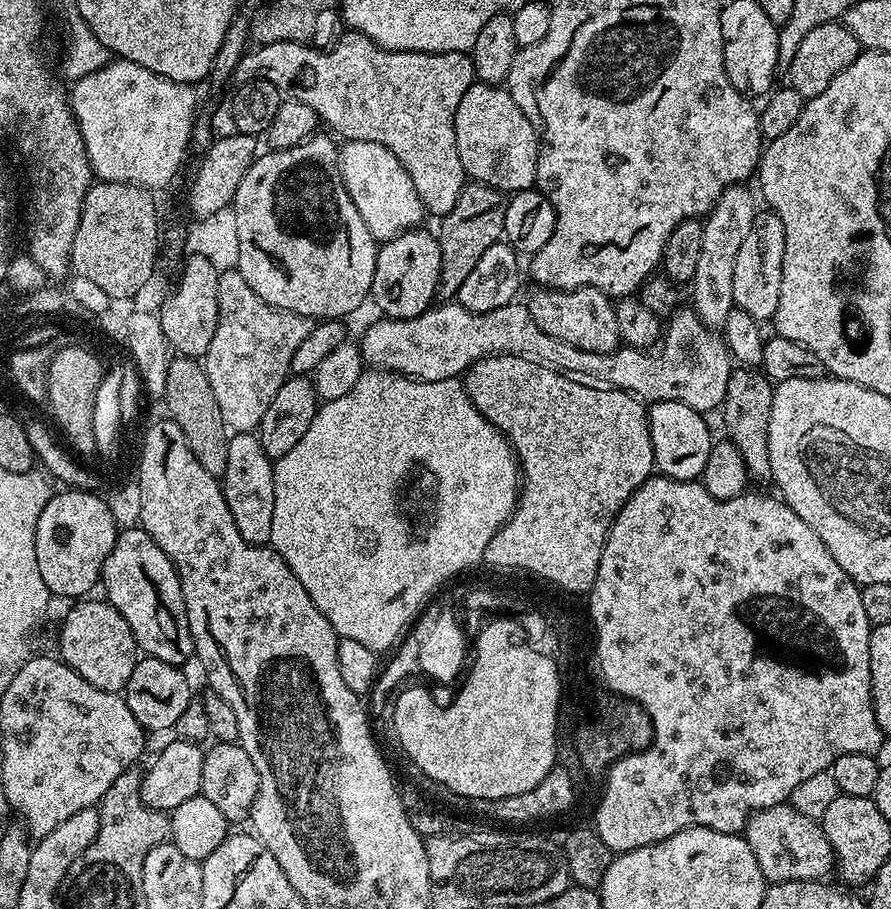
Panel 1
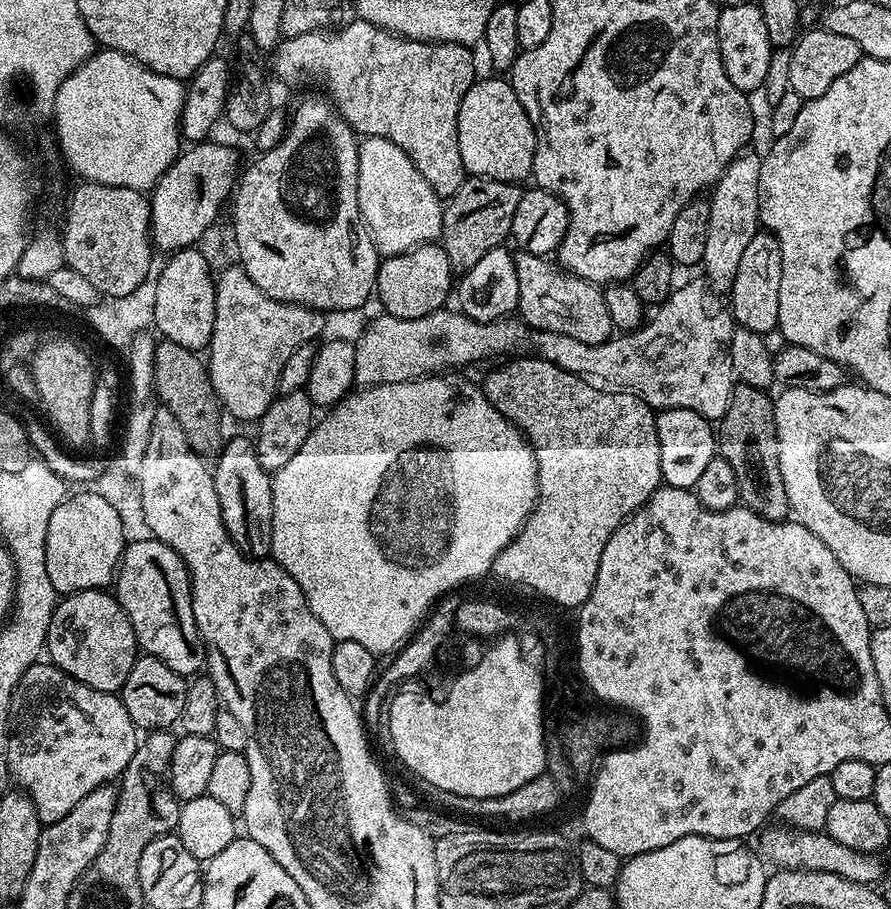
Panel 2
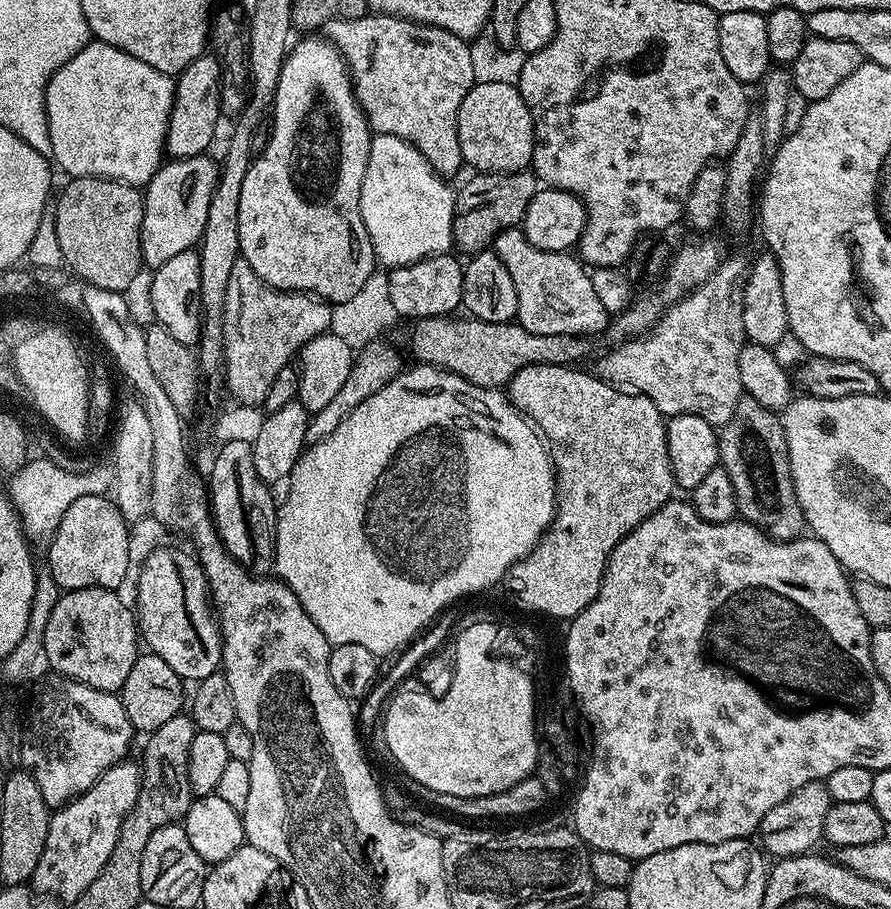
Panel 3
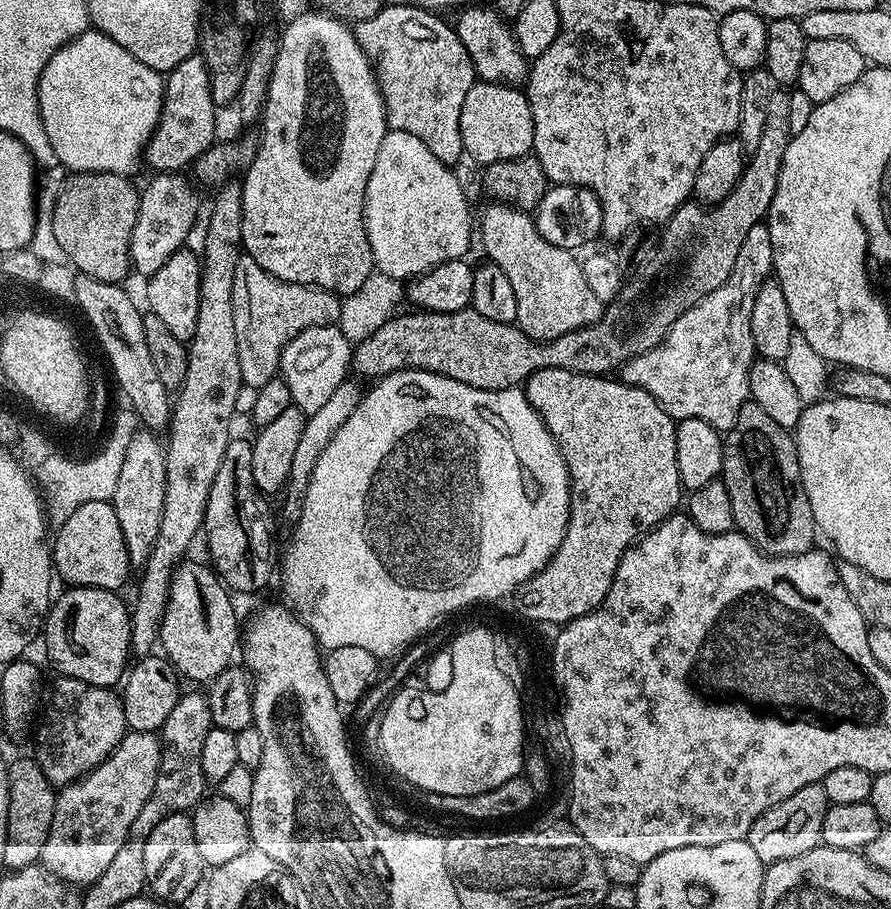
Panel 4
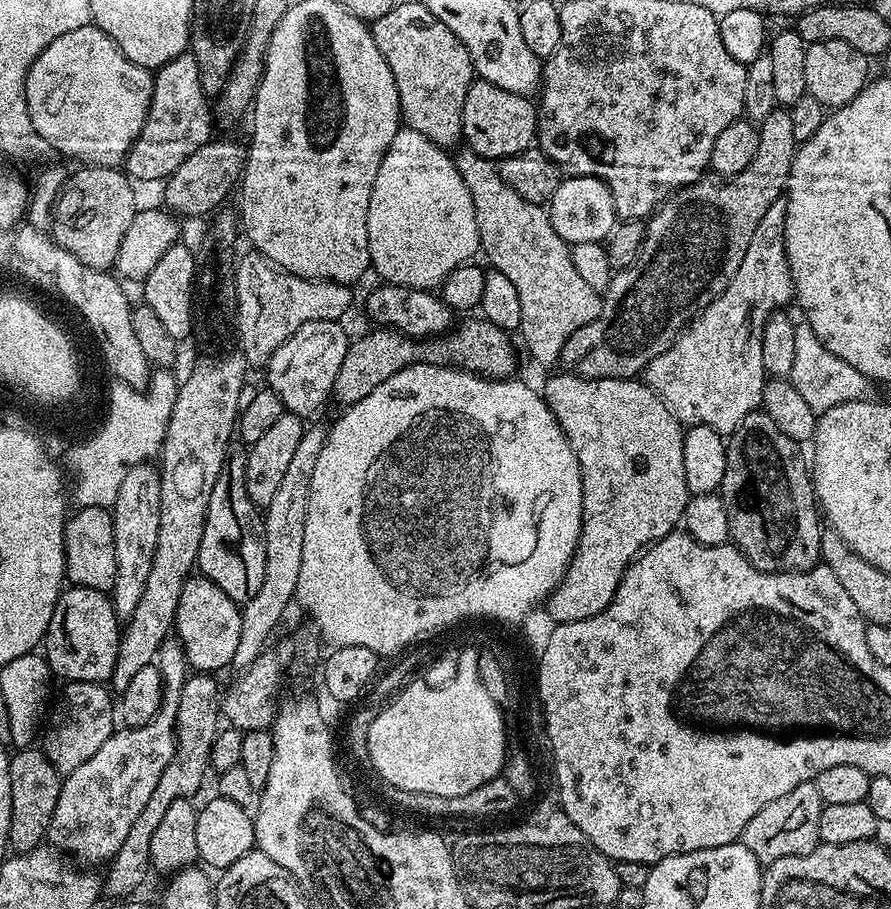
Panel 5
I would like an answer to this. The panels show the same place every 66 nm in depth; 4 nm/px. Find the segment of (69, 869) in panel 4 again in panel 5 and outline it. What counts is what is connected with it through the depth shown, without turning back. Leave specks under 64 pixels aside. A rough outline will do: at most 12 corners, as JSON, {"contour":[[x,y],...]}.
{"contour":[[184,645],[154,663],[164,697],[60,785],[46,840],[81,865],[118,854],[176,753]]}

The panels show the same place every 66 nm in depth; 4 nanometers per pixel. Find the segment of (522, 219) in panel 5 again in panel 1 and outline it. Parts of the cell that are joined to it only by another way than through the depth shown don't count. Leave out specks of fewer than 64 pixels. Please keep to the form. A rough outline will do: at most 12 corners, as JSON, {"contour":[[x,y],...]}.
{"contour":[[540,288],[541,330],[578,350],[621,347],[616,310],[596,288]]}

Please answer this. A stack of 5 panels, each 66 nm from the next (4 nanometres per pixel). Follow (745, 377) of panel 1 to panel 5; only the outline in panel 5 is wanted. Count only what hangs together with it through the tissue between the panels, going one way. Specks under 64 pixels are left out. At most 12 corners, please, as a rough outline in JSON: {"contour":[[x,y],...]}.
{"contour":[[763,410],[727,437],[729,541],[763,572],[821,563],[801,445]]}

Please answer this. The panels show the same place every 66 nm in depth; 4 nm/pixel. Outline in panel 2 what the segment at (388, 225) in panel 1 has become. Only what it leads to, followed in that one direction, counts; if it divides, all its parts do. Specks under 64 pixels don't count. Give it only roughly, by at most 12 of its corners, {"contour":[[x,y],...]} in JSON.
{"contour":[[365,136],[358,206],[381,257],[440,239],[444,204],[406,150]]}

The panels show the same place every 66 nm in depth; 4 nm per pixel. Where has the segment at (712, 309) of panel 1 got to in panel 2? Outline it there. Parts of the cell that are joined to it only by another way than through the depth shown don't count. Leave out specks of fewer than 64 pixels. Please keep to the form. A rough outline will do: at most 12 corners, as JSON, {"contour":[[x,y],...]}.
{"contour":[[740,153],[710,192],[702,269],[727,293],[761,227],[762,158]]}

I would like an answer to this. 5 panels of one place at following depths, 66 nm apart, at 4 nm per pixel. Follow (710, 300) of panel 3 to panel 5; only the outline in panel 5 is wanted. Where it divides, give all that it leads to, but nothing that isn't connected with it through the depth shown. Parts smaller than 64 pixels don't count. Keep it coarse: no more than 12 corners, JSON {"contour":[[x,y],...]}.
{"contour":[[784,200],[643,383],[681,425],[761,407],[761,325],[791,301]]}

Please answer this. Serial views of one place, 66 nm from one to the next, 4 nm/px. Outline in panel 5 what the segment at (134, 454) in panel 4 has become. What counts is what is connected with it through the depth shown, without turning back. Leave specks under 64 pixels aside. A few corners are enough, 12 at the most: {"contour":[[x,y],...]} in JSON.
{"contour":[[128,469],[110,509],[117,616],[134,614],[158,546],[160,474]]}

